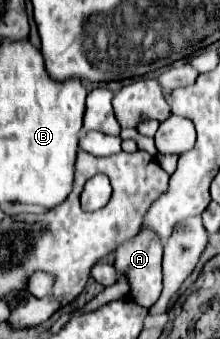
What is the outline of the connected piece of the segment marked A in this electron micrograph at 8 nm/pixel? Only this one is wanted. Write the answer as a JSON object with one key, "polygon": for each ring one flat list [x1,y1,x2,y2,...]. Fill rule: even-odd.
{"polygon":[[142,227,132,239,124,241,114,253,114,269,120,277,126,277,130,283,128,299,140,307,150,309,160,293,162,293,162,241,150,231,150,227]]}

